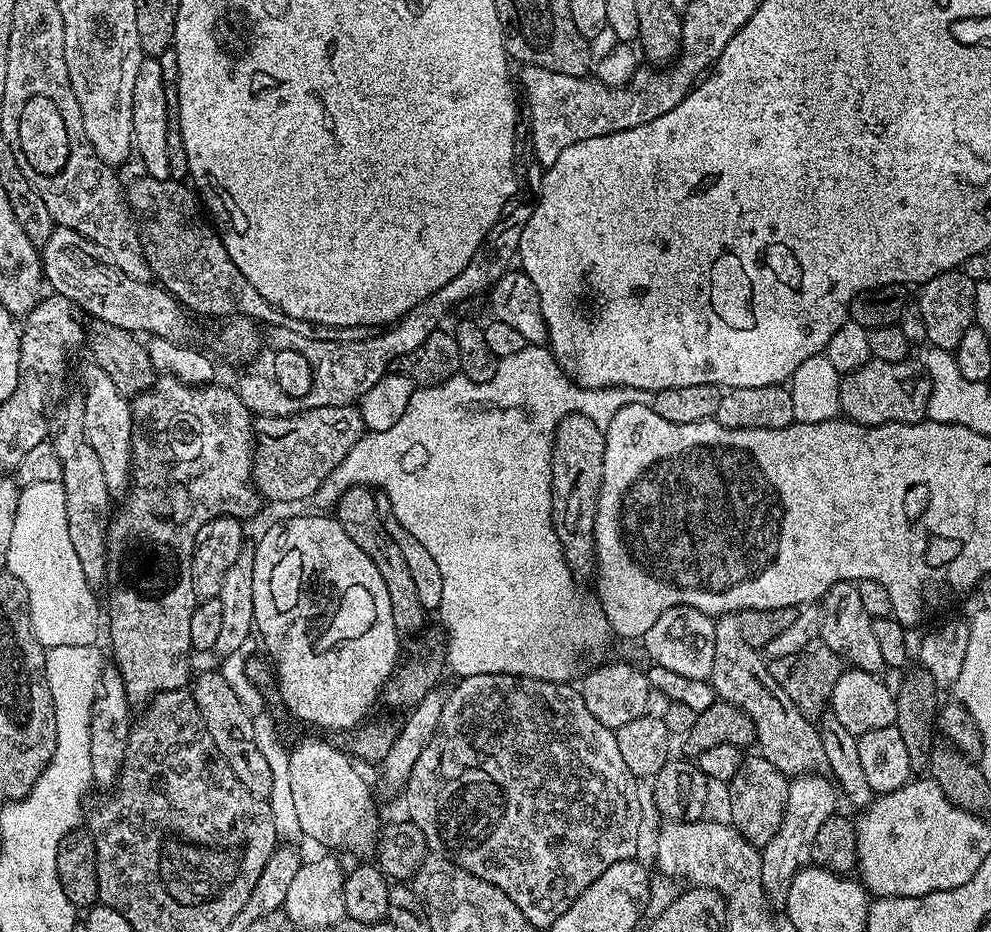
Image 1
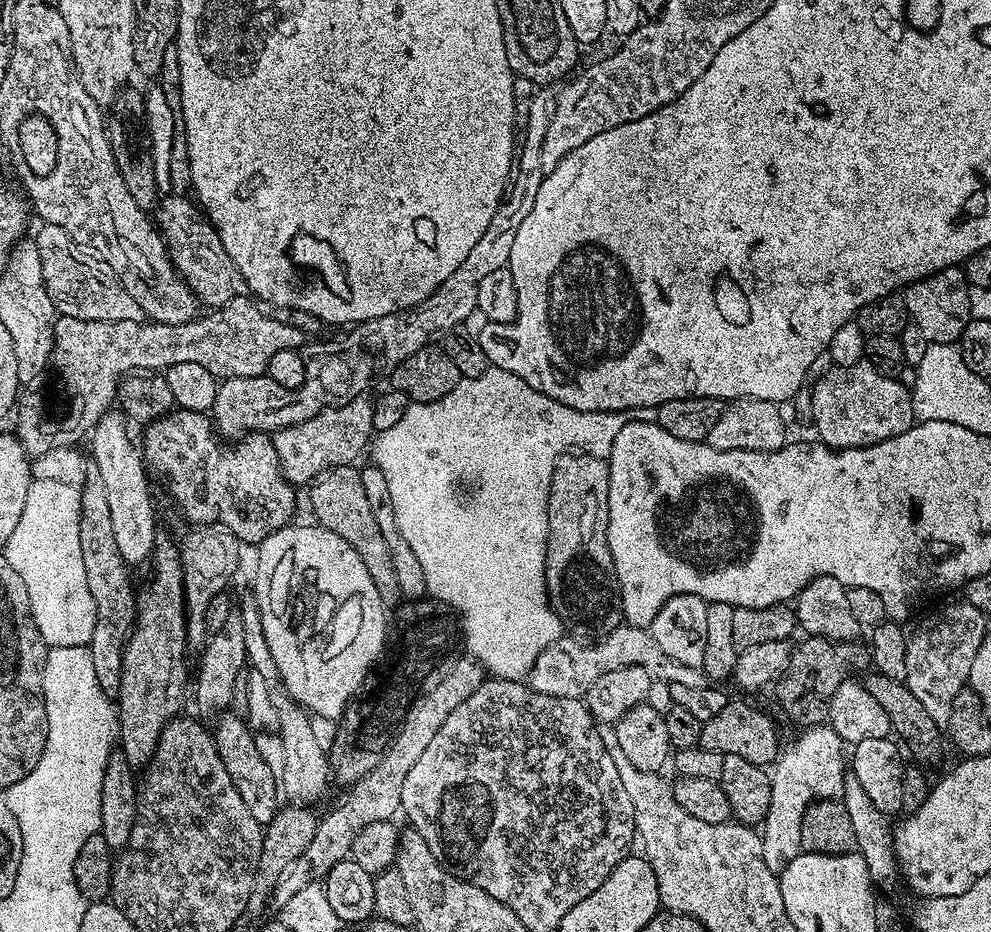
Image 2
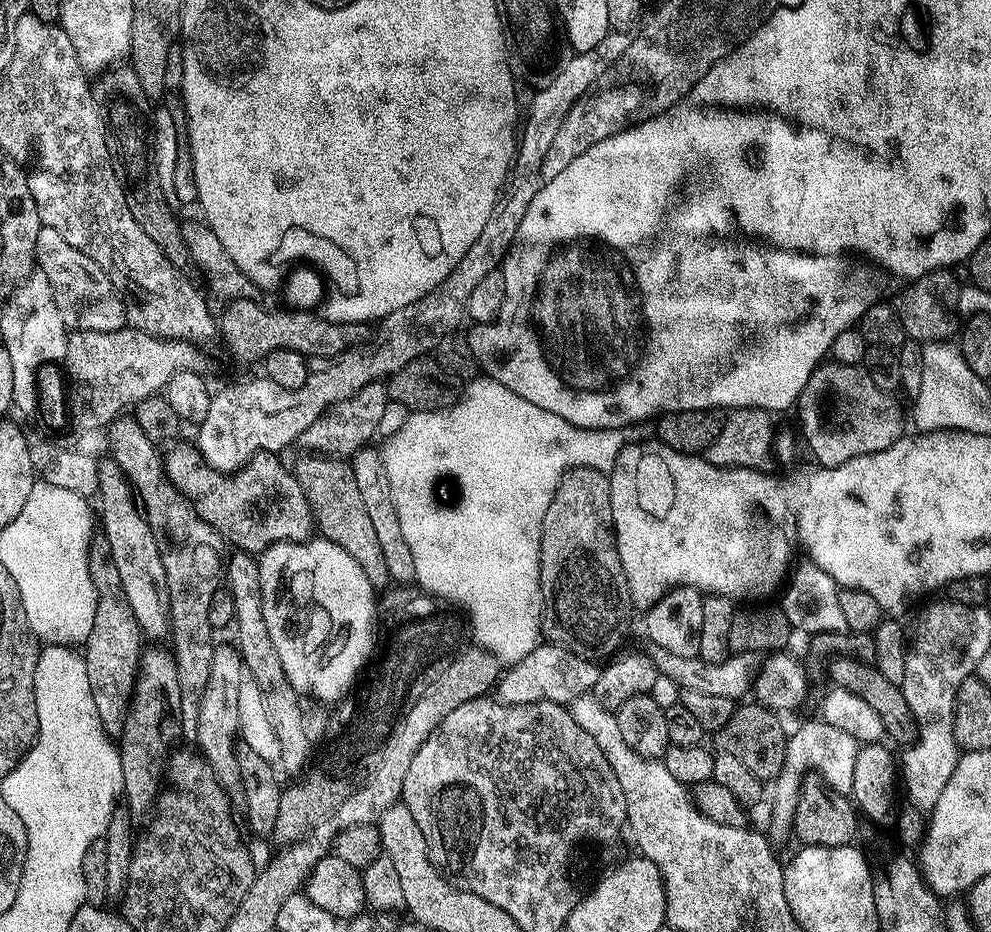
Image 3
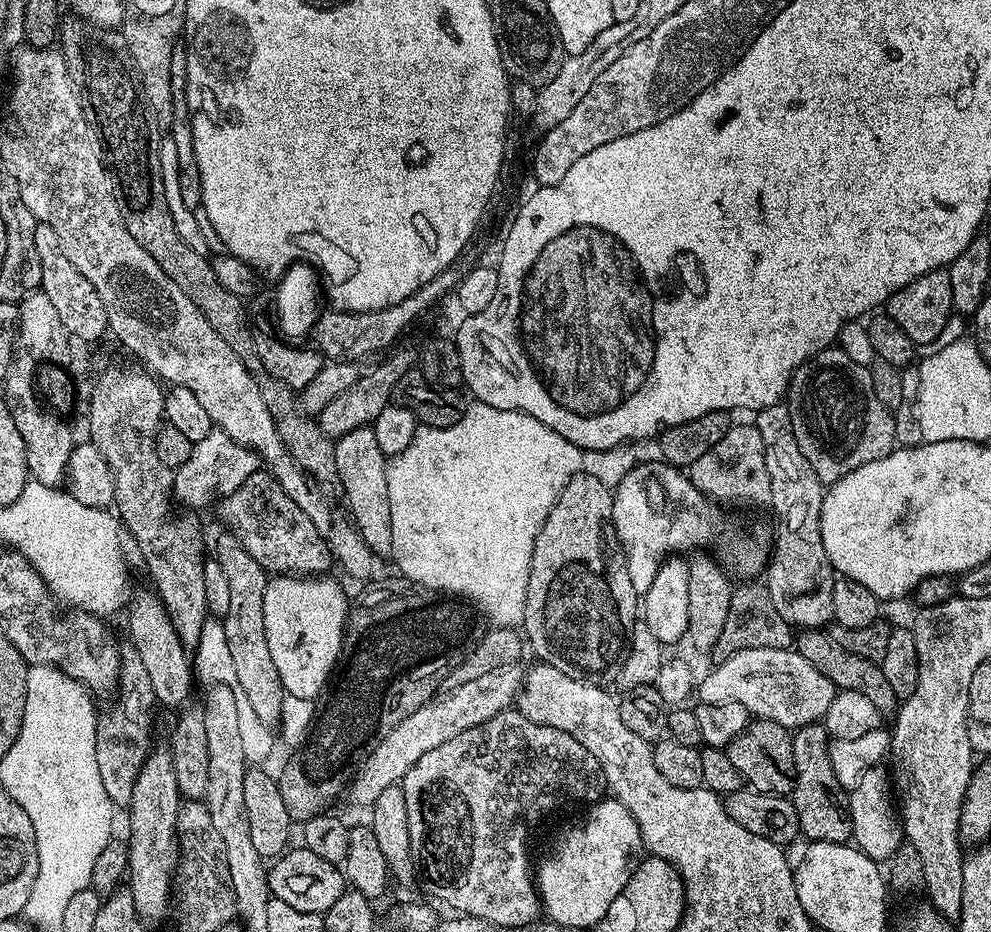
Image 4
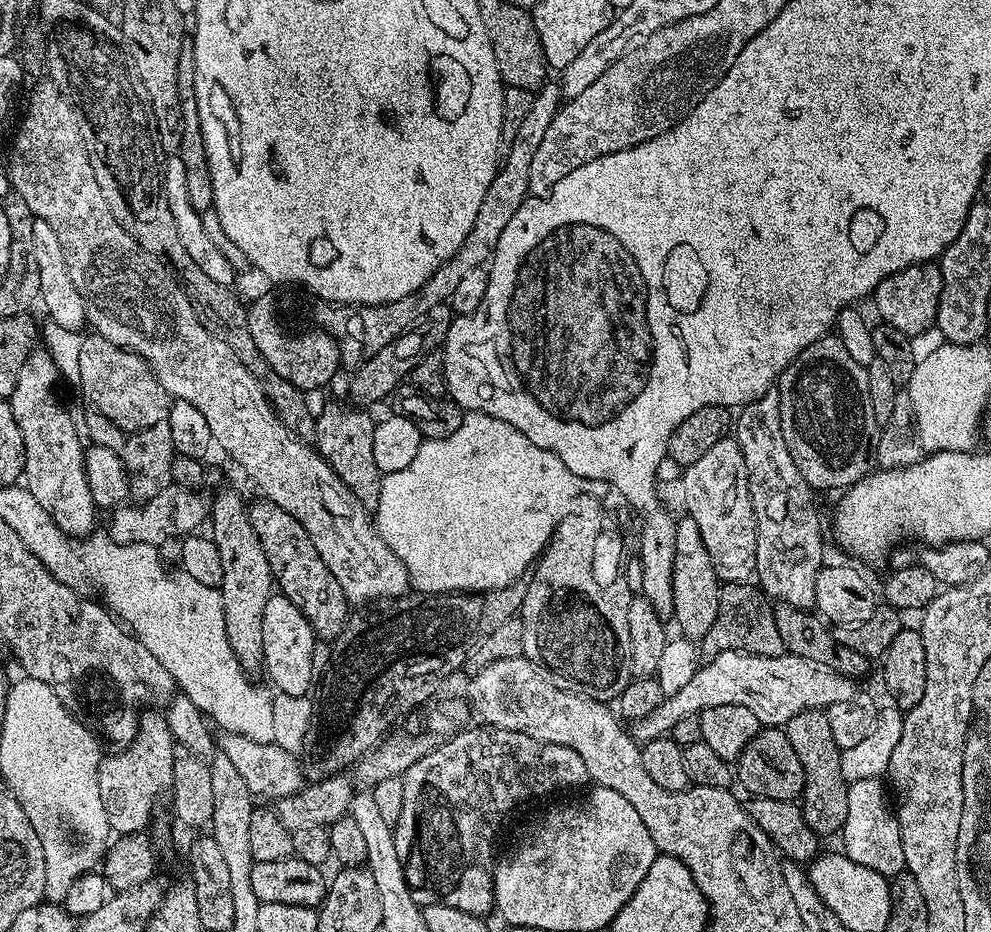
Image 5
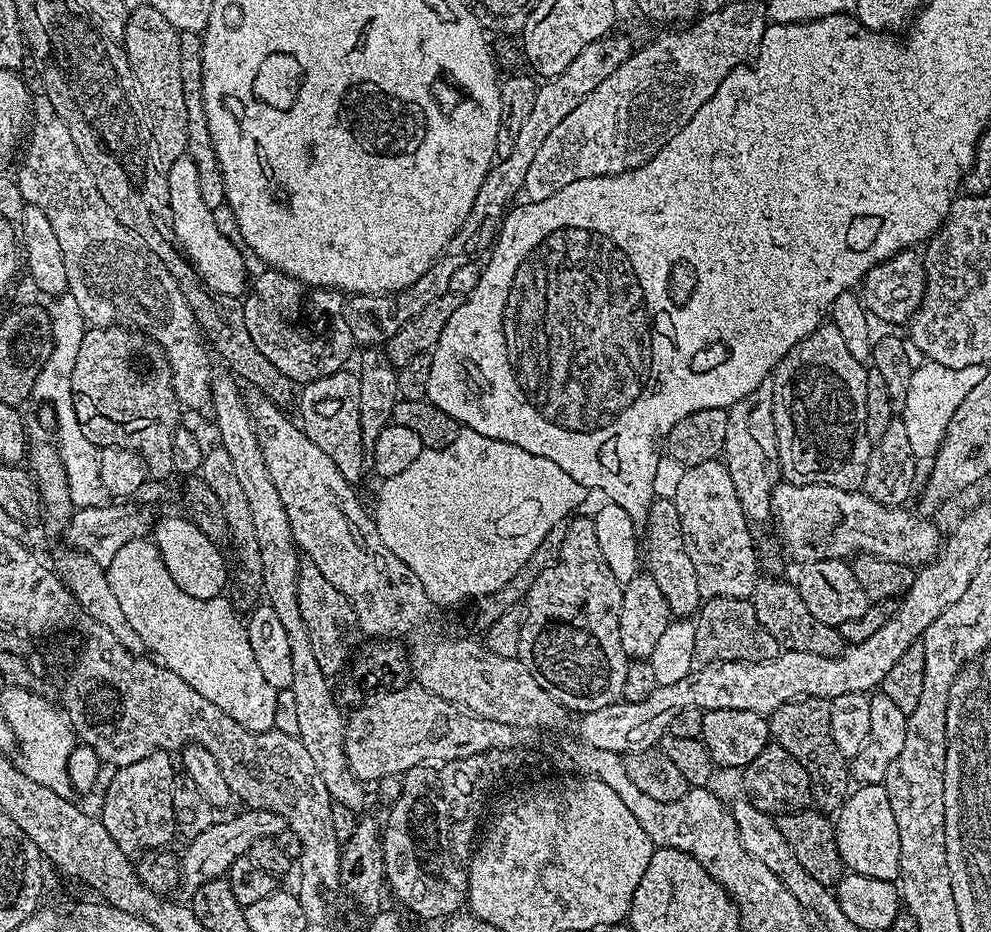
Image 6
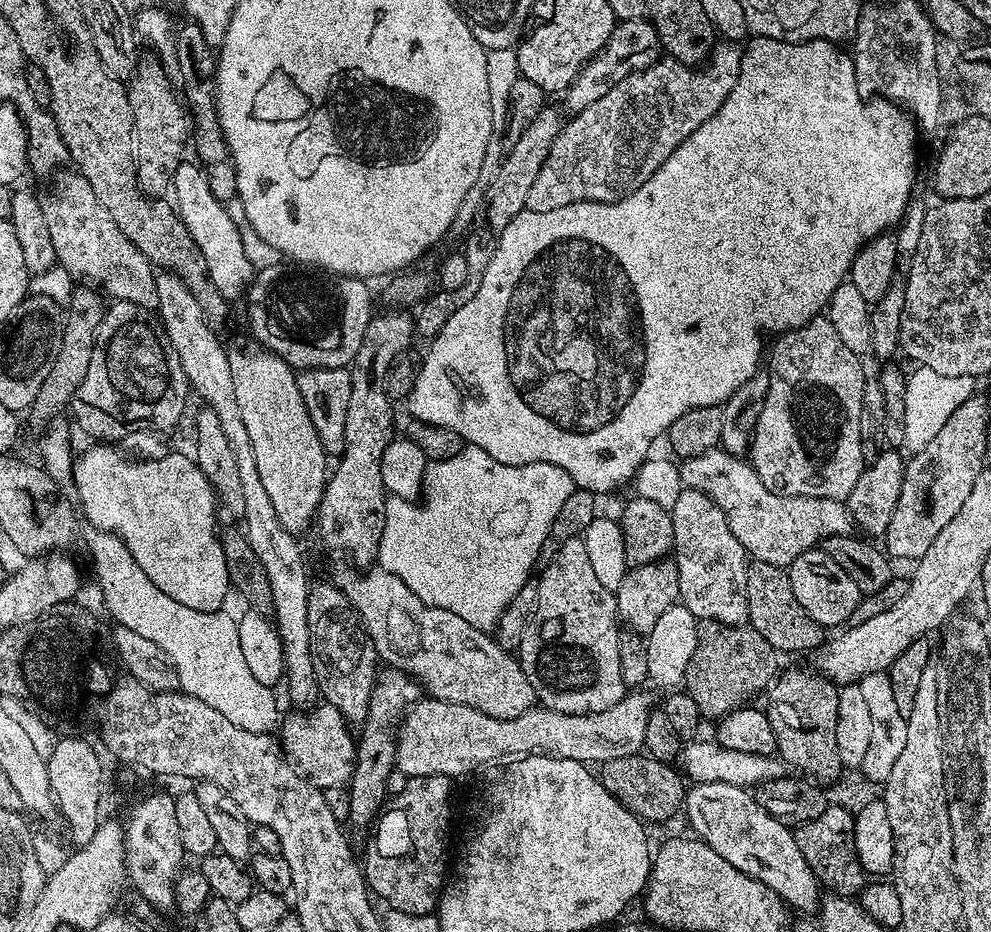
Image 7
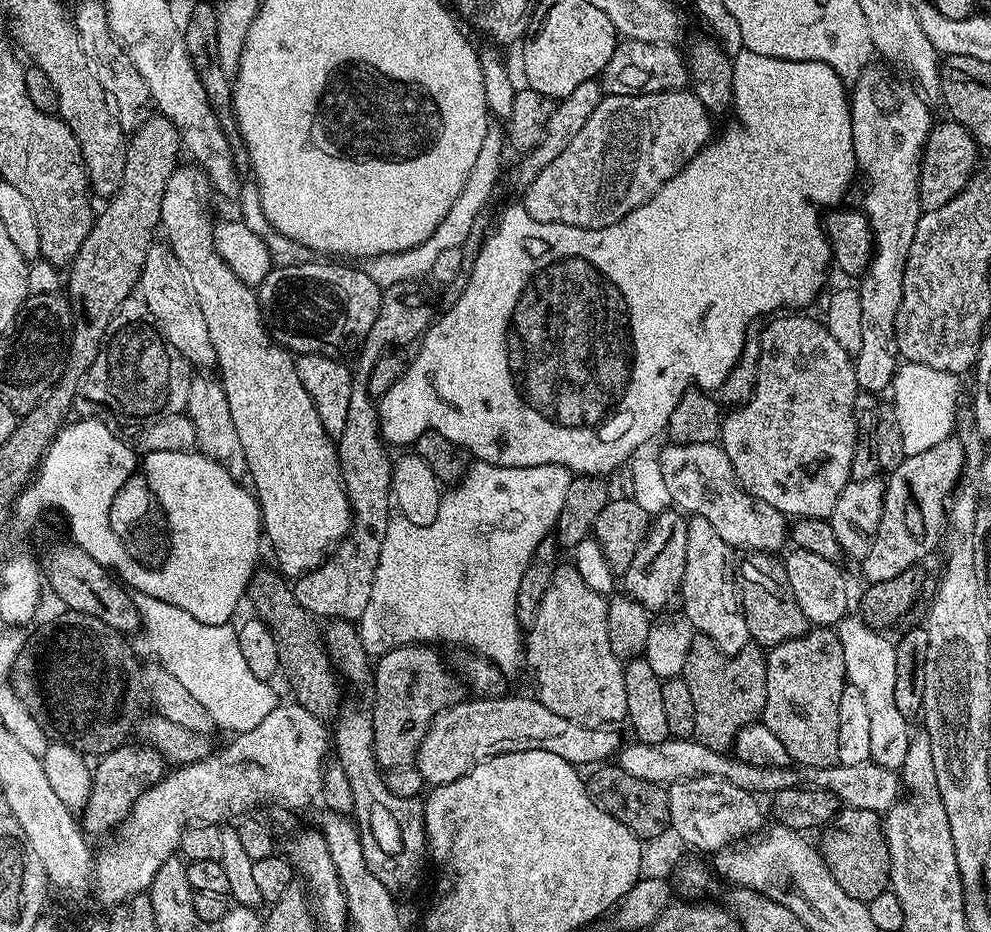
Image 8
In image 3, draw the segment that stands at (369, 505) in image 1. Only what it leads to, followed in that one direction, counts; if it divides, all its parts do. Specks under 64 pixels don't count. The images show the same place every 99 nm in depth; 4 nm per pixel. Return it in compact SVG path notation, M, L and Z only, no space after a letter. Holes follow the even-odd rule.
M308 454L300 456L294 463L294 475L306 502L312 511L312 523L315 531L323 539L334 542L362 566L362 574L371 582L373 589L384 590L389 587L390 577L386 570L386 558L382 558L382 549L366 515L366 506L362 506L362 494L358 491L358 482L354 479L351 463L344 458L333 458L328 454Z

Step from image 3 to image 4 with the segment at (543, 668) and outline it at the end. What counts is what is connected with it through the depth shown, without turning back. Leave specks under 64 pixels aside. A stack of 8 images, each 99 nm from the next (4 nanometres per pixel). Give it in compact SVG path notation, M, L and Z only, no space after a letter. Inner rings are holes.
M513 666L502 670L490 670L490 674L482 674L482 678L474 678L474 682L466 682L462 686L451 689L439 698L433 698L414 710L390 734L382 738L379 746L356 769L356 777L352 779L346 796L349 796L358 807L371 809L372 803L391 784L400 784L404 776L426 754L426 750L434 750L434 746L442 746L442 742L450 742L450 738L458 738L462 730L470 730L482 722L497 716L499 712L511 709L522 687L522 672Z

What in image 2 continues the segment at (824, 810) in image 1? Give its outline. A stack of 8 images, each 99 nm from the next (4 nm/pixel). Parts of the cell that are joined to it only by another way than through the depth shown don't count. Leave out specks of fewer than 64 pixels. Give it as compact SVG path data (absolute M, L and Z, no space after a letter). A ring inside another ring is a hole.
M831 726L806 728L799 734L801 736L789 748L787 745L781 751L771 769L770 810L762 821L762 858L766 858L768 869L777 874L790 862L794 862L794 858L802 851L802 818L808 807L818 800L840 800L844 794L844 741L838 738Z

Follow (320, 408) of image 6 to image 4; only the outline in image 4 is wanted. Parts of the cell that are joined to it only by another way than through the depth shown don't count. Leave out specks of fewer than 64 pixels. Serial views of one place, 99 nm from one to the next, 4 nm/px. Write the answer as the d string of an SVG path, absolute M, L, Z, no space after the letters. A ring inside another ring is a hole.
M371 426L350 430L350 434L335 441L335 446L338 486L344 490L344 500L348 503L347 515L377 558L391 557L394 552L394 530L390 526L389 457L378 446Z

